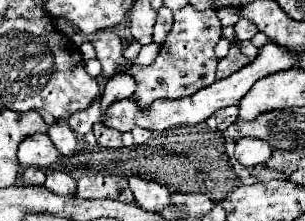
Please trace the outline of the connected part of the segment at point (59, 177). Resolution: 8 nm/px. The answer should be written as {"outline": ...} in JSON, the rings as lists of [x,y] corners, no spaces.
{"outline":[[[49,172],[47,180],[45,180],[45,188],[49,188],[55,194],[61,194],[61,196],[67,196],[67,194],[73,196],[77,192],[75,182],[65,172]]]}

